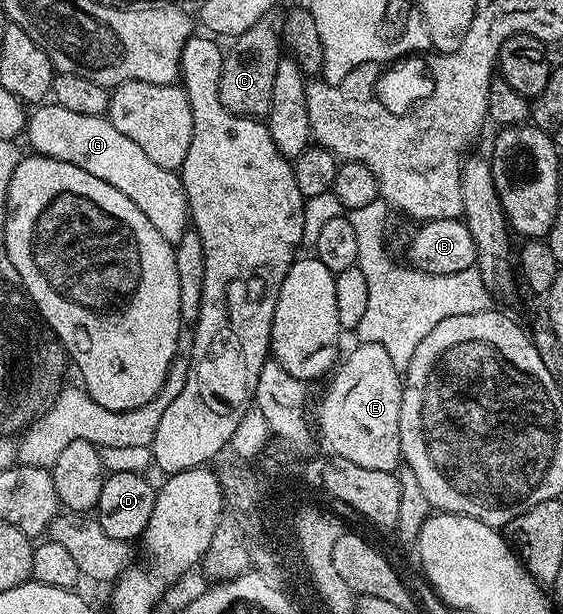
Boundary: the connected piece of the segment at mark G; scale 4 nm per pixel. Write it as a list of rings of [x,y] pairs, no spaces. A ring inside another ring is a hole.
[[[43,103],[30,110],[25,138],[40,157],[52,157],[73,163],[97,179],[105,179],[112,187],[117,187],[149,218],[149,223],[165,235],[165,239],[177,243],[189,231],[189,214],[186,192],[178,172],[157,167],[133,139],[121,135],[117,127],[106,116],[77,115],[74,111],[54,103]]]

